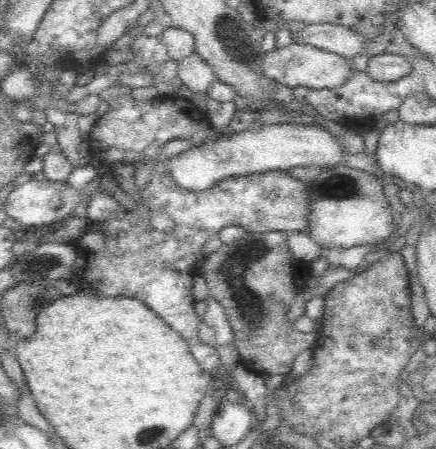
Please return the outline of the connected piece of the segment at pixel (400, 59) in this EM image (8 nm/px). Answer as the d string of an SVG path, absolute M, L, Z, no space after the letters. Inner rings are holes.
M376 54L368 60L367 75L374 81L392 82L404 78L412 72L412 64L404 56L398 54Z

